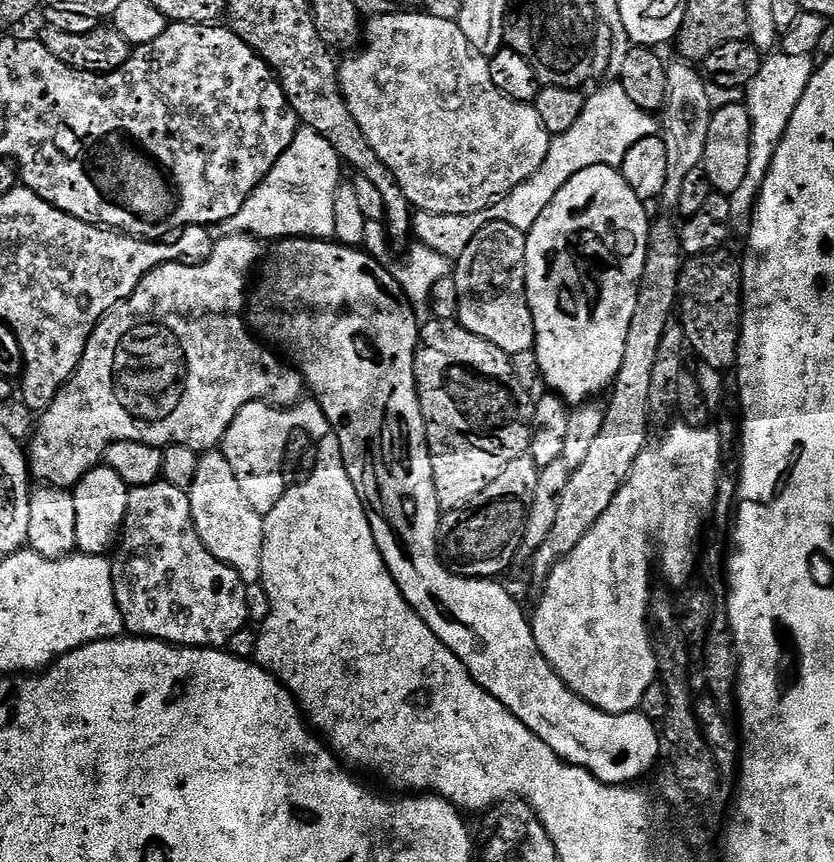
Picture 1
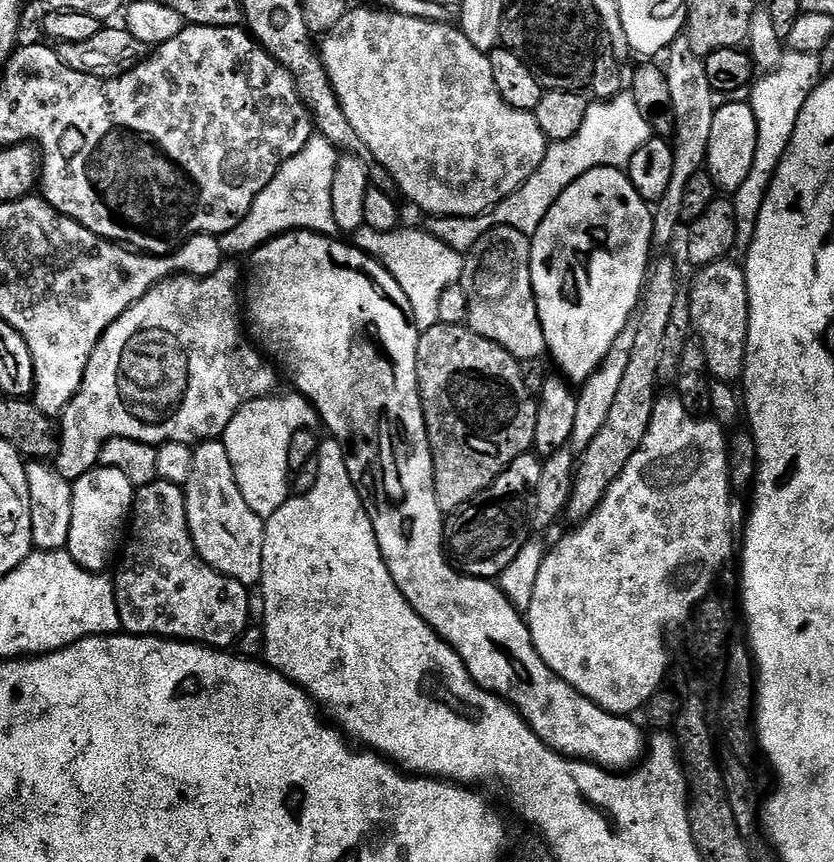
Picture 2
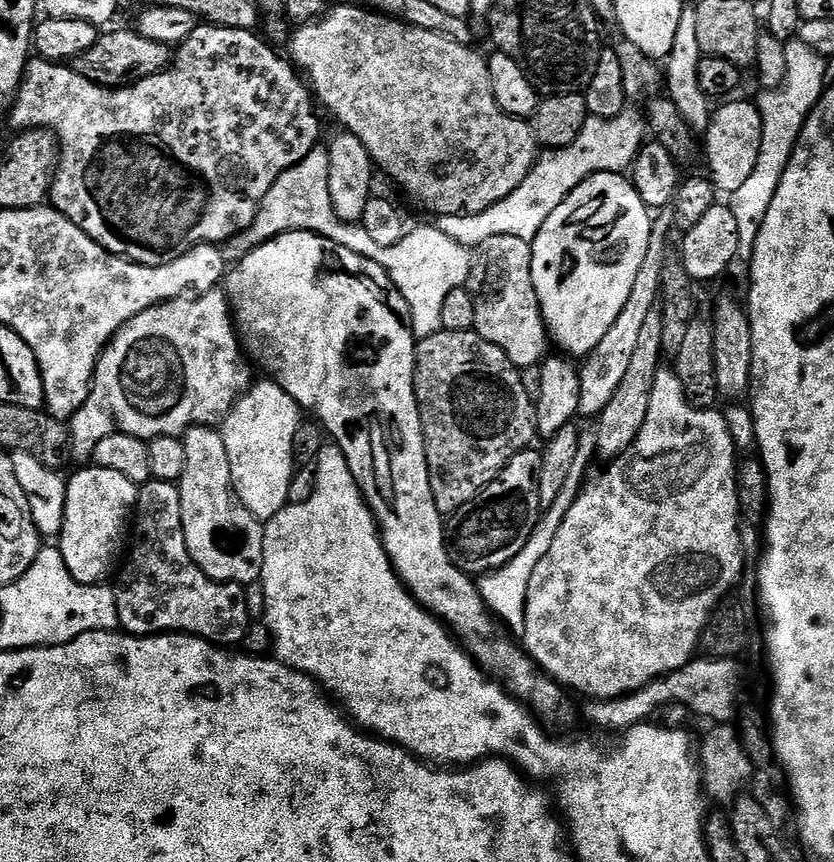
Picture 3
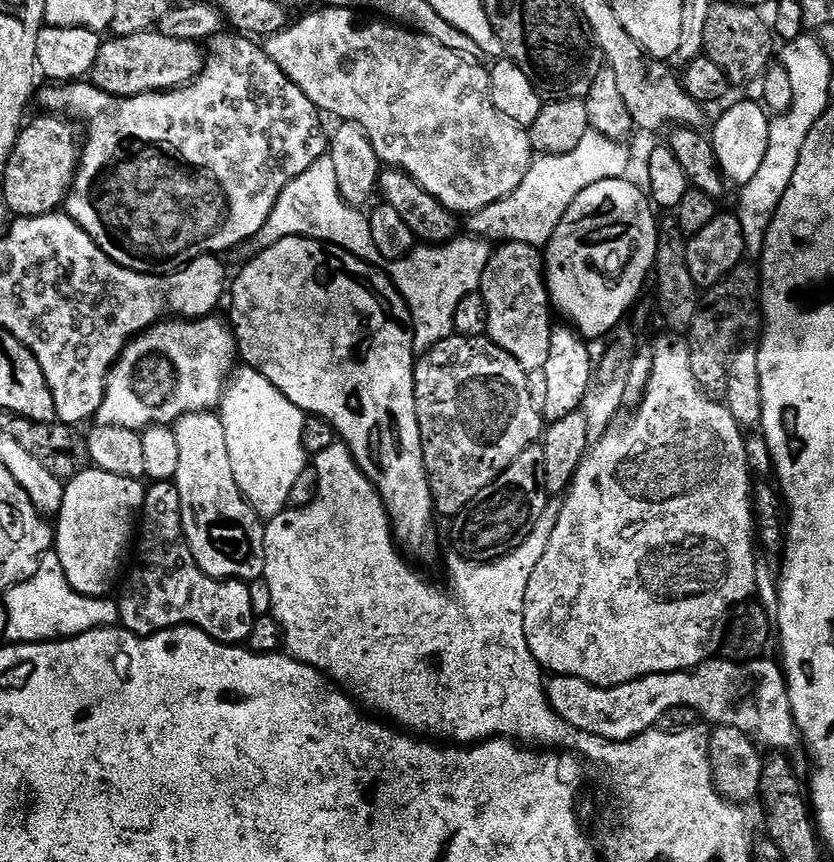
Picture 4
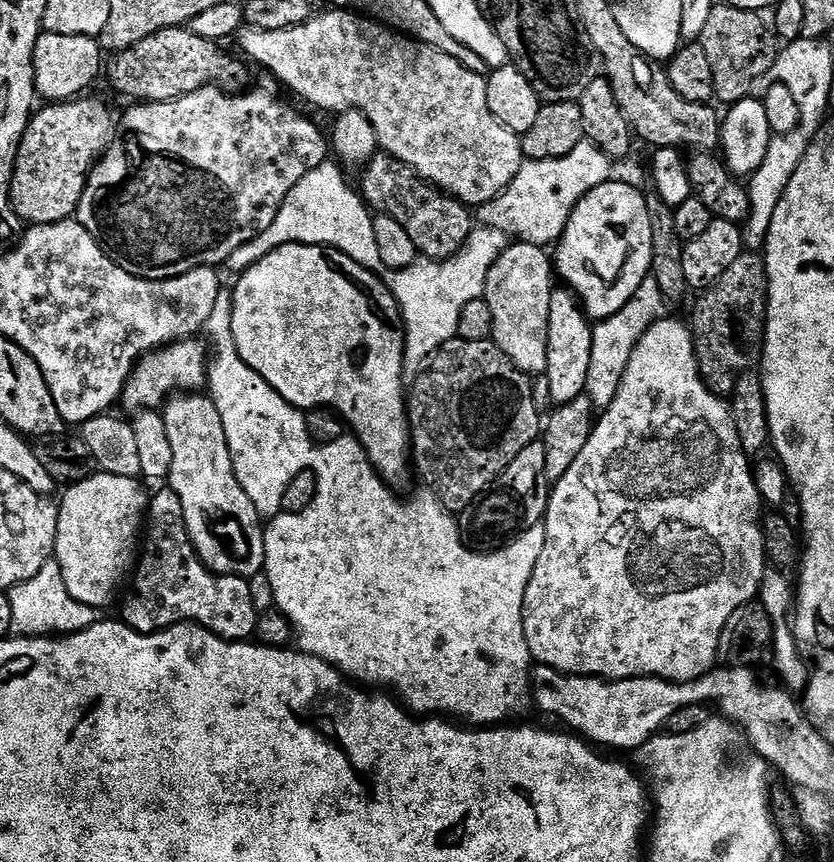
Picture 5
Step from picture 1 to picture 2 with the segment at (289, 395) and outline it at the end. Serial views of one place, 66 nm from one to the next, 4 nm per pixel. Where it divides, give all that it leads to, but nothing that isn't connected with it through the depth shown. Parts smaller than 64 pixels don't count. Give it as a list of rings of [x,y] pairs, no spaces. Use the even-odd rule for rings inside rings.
[[[224,262],[221,263],[218,271],[209,276],[198,277],[181,274],[171,277],[154,285],[141,300],[131,304],[104,331],[98,346],[94,346],[94,354],[86,366],[86,374],[82,378],[82,386],[78,390],[78,394],[74,394],[74,398],[70,398],[70,402],[64,407],[64,413],[58,418],[58,447],[54,453],[54,467],[58,474],[62,474],[62,478],[75,482],[78,478],[82,478],[82,474],[97,467],[100,464],[102,446],[106,446],[106,442],[110,442],[114,438],[130,438],[143,444],[155,444],[157,446],[170,442],[195,446],[204,443],[205,440],[223,437],[226,426],[230,426],[234,414],[238,414],[238,410],[242,410],[244,404],[250,400],[261,400],[263,396],[273,395],[277,391],[277,369],[253,347],[242,327],[242,300],[238,295],[238,288],[236,292],[236,279],[239,276],[241,279],[242,268],[240,272],[238,265]]]

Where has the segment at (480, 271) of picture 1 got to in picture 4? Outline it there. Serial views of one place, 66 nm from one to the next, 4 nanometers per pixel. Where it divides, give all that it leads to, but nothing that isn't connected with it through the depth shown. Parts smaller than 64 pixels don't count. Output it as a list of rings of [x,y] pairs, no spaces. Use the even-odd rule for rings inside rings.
[[[522,242],[501,243],[486,262],[479,293],[486,302],[488,339],[513,356],[525,372],[544,370],[546,358],[550,358],[554,308],[544,279],[541,249],[531,248]]]

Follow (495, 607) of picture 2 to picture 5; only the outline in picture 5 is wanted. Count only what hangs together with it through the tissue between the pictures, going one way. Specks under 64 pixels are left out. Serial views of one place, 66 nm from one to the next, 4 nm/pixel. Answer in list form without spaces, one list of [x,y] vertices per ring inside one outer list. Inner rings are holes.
[[[276,244],[273,252],[265,254],[261,260],[256,260],[240,276],[232,294],[232,333],[238,354],[250,370],[254,370],[273,388],[287,404],[301,410],[309,408],[331,408],[344,419],[351,435],[364,447],[368,461],[376,467],[376,475],[384,479],[385,484],[397,486],[410,476],[410,449],[412,434],[408,423],[408,404],[406,403],[406,373],[404,371],[404,317],[400,315],[400,304],[394,298],[383,279],[377,273],[371,272],[364,264],[359,264],[354,258],[342,254],[336,248],[325,248],[322,244]]]

